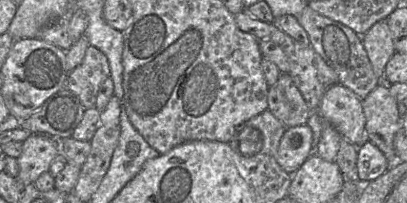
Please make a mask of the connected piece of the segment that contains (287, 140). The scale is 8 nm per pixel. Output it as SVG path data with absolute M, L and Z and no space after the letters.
M307 124L286 129L277 152L277 161L284 171L294 174L312 155L312 138Z

